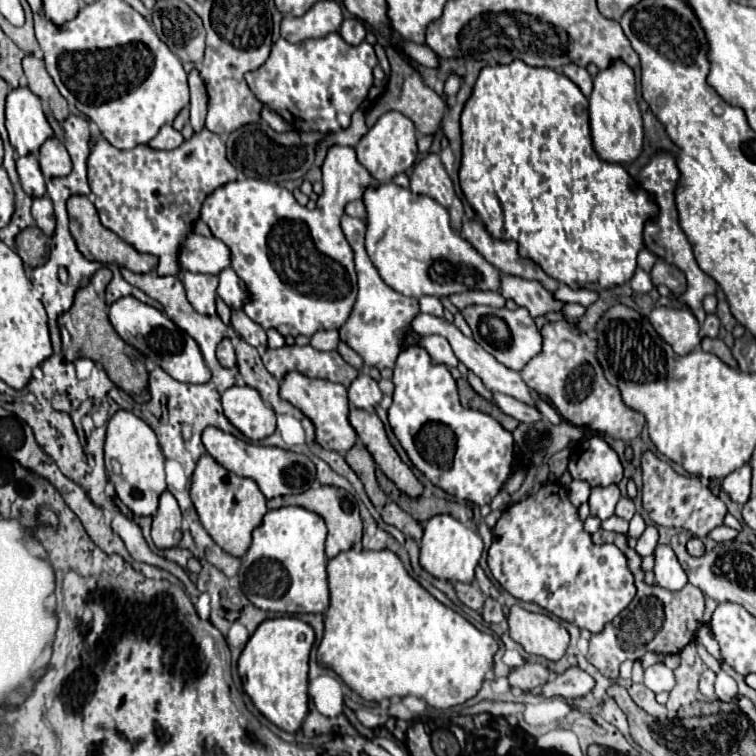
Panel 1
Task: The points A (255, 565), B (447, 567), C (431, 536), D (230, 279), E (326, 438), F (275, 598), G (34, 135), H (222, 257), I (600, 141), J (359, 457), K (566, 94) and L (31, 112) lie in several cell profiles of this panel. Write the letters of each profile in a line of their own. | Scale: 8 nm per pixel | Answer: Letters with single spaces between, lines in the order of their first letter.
A F
B C
D
E
G L
H
I
J
K

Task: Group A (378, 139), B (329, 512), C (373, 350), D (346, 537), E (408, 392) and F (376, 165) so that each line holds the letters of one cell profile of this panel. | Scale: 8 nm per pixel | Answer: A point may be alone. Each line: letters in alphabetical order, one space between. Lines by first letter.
A F
B D
C
E

